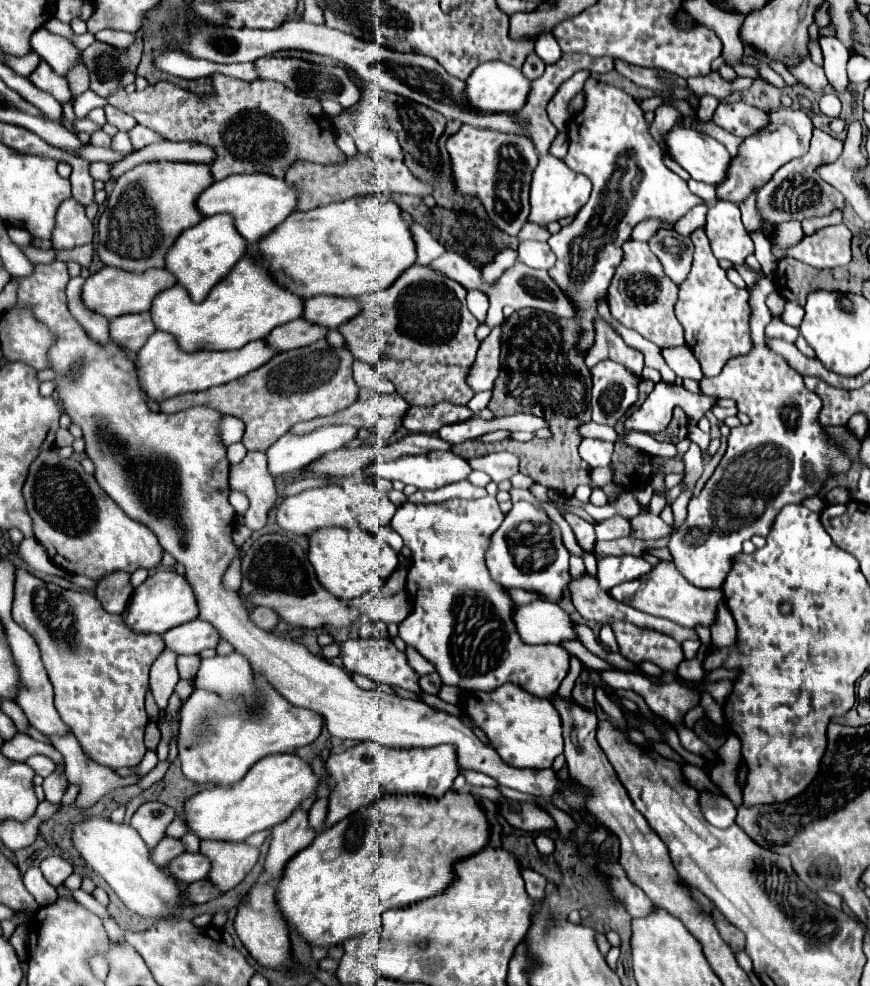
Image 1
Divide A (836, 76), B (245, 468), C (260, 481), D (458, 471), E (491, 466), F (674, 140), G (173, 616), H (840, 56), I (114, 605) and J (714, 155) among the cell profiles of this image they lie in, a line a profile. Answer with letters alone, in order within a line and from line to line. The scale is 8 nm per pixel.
A H
B C
D
E
F J
G
I

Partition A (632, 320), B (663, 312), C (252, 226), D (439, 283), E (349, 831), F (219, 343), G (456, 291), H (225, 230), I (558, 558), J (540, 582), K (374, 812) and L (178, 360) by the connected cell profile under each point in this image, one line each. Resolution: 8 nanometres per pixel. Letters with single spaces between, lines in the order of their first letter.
A B
C
D G
E K
F
H
I J
L

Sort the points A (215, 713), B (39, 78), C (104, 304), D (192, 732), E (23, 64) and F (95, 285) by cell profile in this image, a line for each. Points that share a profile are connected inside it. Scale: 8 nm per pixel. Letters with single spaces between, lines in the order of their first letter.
A D
B
C F
E

